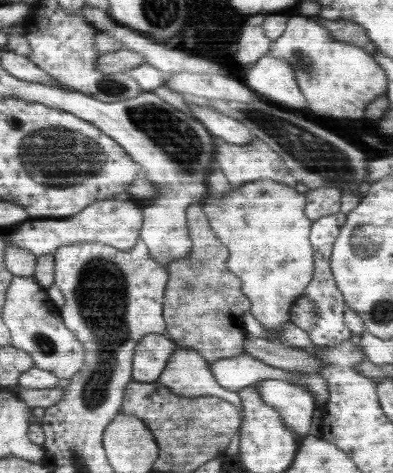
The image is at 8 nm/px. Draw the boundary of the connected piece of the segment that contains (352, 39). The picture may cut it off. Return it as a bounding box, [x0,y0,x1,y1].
[313,17,376,56]

